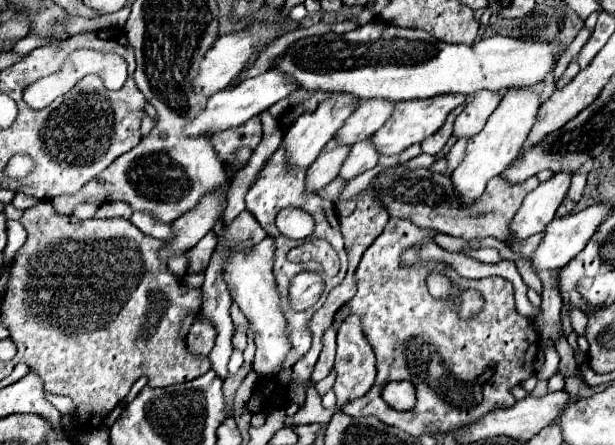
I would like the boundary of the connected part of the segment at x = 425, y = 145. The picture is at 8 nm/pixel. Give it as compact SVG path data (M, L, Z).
M460 106L460 110L452 110L452 114L450 114L450 118L448 118L448 122L432 136L432 138L428 138L428 142L422 142L422 152L426 152L426 154L432 154L432 156L436 156L442 148L444 148L444 144L448 142L448 138L452 136L452 126L454 126L454 118L462 112L462 108L464 106Z

